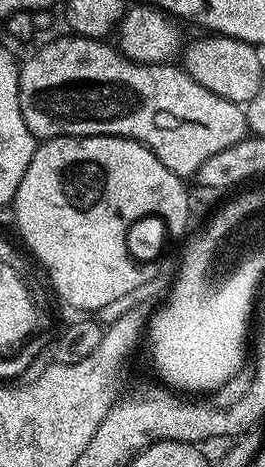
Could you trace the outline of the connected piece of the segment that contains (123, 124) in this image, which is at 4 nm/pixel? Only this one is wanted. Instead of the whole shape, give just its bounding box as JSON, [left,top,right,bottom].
[17,38,247,180]

